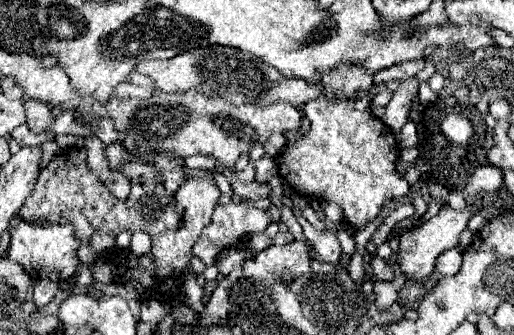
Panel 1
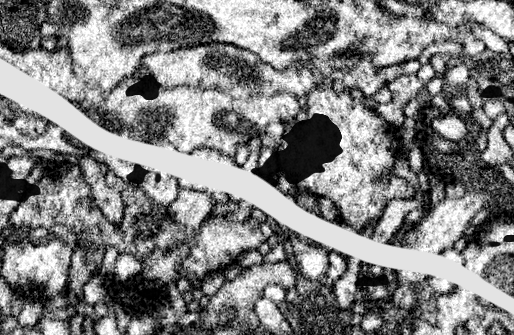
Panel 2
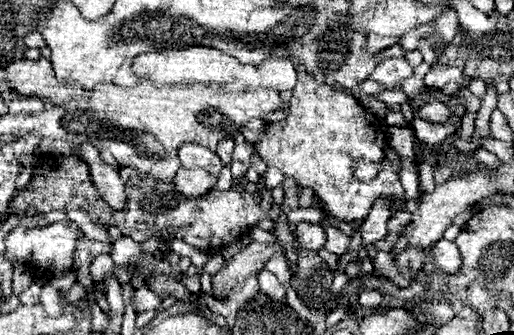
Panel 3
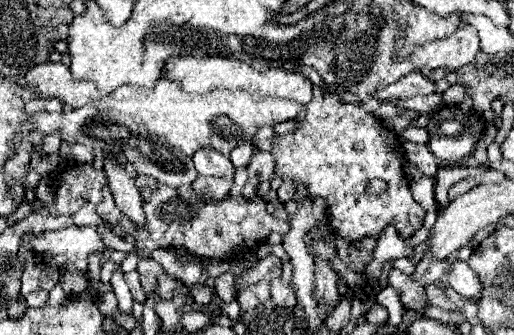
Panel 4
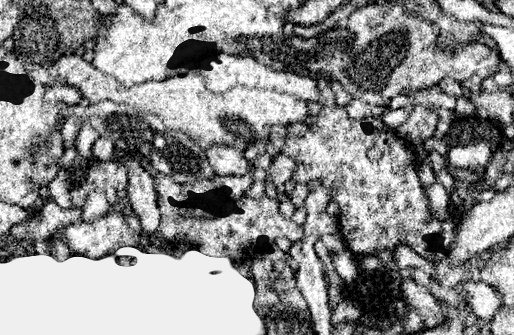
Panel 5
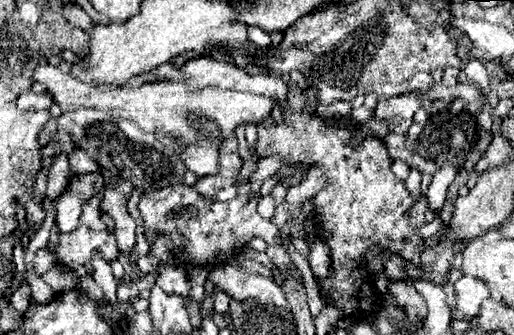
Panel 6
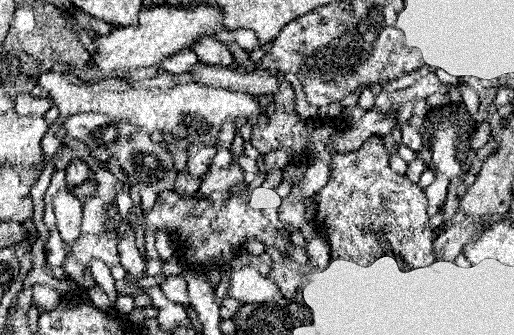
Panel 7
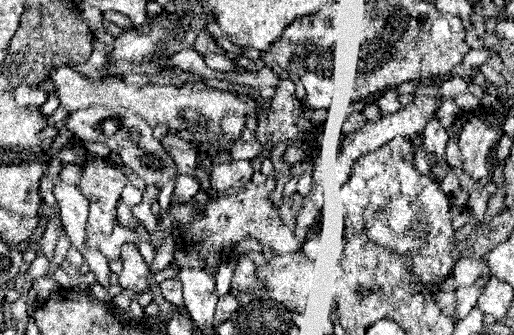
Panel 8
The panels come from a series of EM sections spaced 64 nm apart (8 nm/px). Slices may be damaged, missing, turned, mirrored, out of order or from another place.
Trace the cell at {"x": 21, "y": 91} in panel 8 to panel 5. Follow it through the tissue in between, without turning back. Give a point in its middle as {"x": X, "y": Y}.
{"x": 63, "y": 94}

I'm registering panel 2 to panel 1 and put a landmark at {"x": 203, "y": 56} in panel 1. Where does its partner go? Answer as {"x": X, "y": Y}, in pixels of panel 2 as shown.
{"x": 203, "y": 49}

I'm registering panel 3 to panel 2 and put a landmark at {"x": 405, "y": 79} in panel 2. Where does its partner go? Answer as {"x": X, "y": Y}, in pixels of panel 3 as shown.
{"x": 390, "y": 65}

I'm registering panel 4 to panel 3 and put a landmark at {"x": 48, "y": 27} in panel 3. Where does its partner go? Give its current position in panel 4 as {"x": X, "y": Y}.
{"x": 67, "y": 30}

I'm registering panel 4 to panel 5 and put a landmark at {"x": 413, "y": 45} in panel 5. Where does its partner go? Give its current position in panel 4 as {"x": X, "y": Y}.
{"x": 392, "y": 37}

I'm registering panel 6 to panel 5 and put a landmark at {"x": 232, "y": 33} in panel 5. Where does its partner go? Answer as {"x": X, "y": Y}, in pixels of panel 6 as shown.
{"x": 202, "y": 35}

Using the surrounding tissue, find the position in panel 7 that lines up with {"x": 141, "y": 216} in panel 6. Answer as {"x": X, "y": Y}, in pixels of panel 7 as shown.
{"x": 142, "y": 219}

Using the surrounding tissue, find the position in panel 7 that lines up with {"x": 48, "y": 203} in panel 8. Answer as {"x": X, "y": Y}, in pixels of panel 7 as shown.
{"x": 42, "y": 210}

